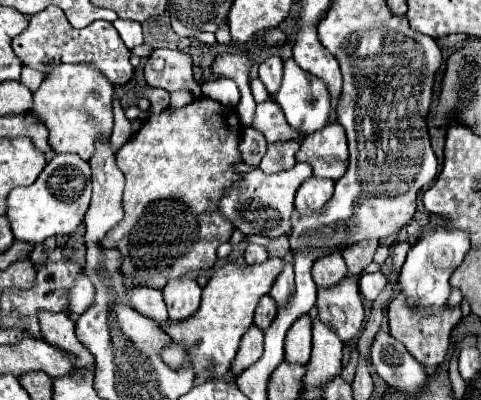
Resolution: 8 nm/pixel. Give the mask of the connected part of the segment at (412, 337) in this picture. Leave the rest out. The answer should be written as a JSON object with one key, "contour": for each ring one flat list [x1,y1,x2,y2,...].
{"contour":[[396,292,392,302,388,304,388,318,390,318,390,334,406,346,406,350,420,360,424,366,438,366,444,362,450,346,450,332,452,328,462,320,460,308,446,308,438,316,418,316,418,312,406,308,406,302,402,300,402,294]]}

